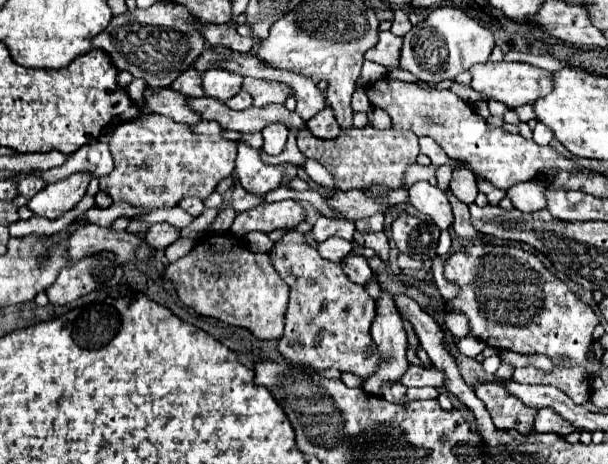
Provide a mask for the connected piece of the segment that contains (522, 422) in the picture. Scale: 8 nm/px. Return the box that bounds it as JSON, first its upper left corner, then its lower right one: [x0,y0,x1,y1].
[476,386,536,434]

